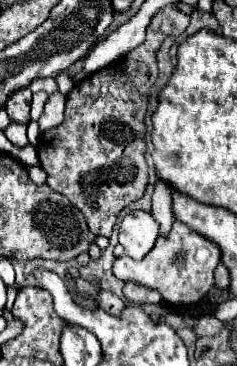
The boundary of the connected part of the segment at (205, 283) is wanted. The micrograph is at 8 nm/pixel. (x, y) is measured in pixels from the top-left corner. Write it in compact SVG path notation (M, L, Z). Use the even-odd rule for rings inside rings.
M173 223L167 235L157 237L157 243L145 259L135 261L127 255L115 259L113 273L121 281L135 281L143 287L155 289L161 293L167 305L195 305L207 297L207 293L215 287L215 267L221 263L221 249L209 239L197 235L185 223Z

